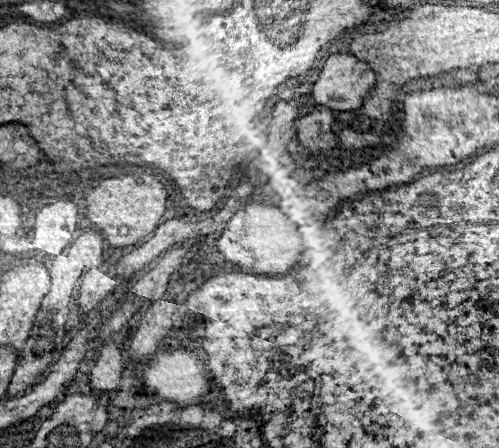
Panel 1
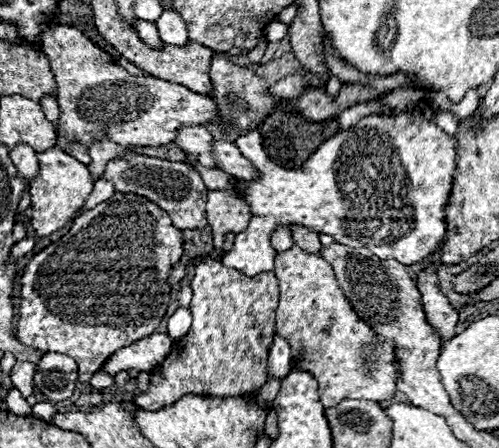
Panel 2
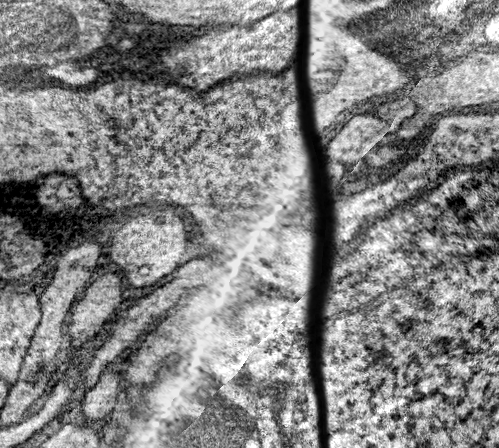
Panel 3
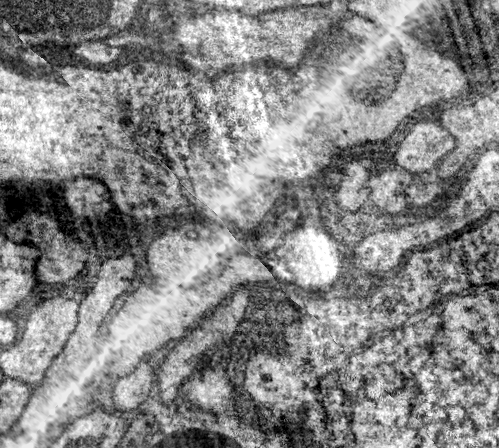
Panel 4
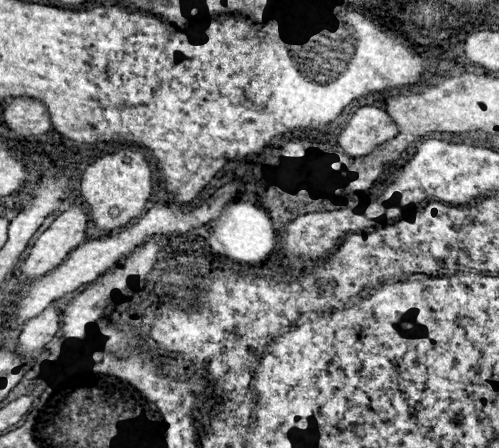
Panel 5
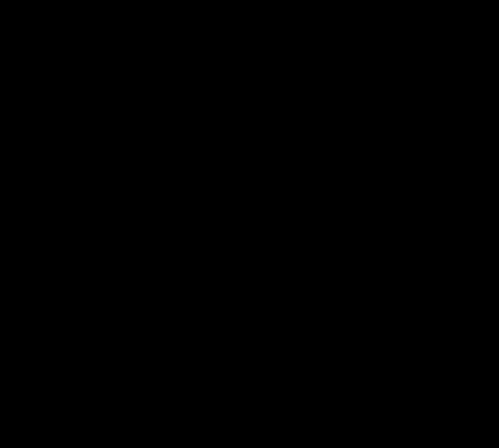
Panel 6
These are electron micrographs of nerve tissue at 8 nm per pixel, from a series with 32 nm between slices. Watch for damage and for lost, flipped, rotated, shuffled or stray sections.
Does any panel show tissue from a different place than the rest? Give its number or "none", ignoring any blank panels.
2

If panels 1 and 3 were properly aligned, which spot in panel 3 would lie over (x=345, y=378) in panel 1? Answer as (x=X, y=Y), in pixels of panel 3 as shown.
(x=346, y=387)

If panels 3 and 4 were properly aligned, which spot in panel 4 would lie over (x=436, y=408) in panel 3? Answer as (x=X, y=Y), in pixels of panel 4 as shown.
(x=467, y=435)

